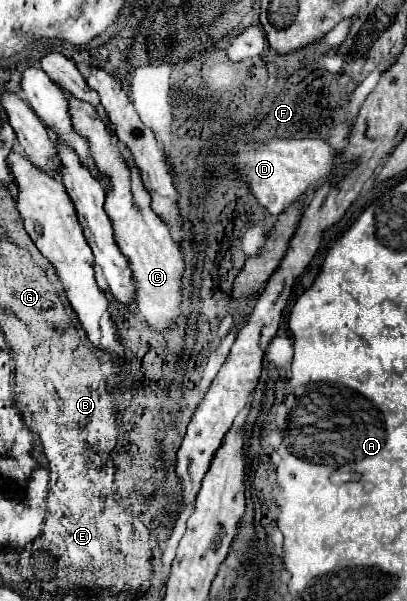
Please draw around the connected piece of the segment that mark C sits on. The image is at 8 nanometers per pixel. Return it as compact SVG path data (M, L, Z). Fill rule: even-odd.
M69 96L73 126L81 136L87 136L91 144L91 154L99 170L111 176L111 192L107 192L105 212L109 214L115 240L121 252L129 258L131 270L137 280L137 312L149 322L149 326L157 332L165 332L179 316L179 304L183 300L183 256L179 252L179 244L173 240L169 228L163 220L151 210L151 196L141 182L141 172L133 162L131 152L117 140L113 132L103 124L91 104L75 100Z

